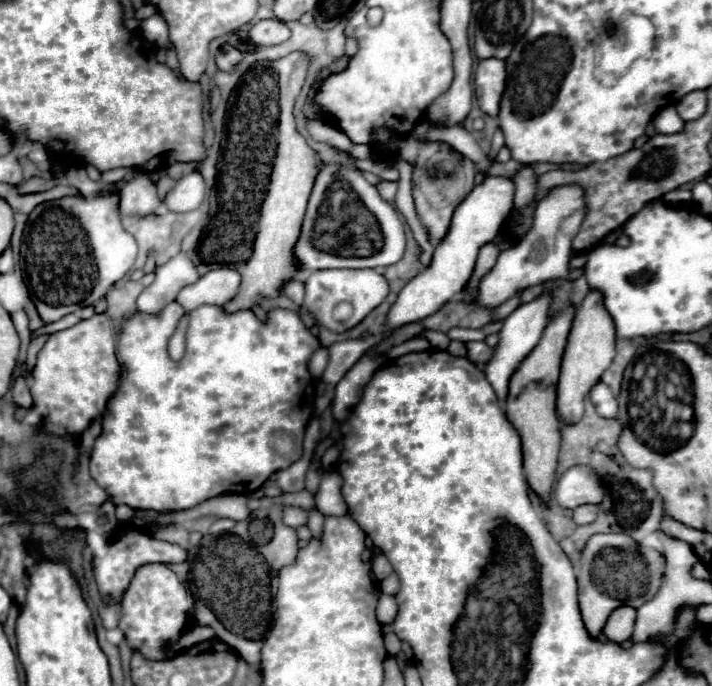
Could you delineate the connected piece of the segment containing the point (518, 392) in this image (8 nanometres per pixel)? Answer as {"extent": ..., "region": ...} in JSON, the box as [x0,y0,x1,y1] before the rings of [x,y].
{"extent":[505,307,573,503],"region":[[[567,307],[559,317],[551,319],[543,331],[539,345],[523,359],[509,383],[509,397],[505,401],[507,419],[521,435],[523,445],[523,471],[533,493],[549,503],[551,487],[555,481],[557,455],[561,447],[561,419],[557,415],[557,381],[561,359],[567,345],[567,335],[573,321],[573,307]]]}

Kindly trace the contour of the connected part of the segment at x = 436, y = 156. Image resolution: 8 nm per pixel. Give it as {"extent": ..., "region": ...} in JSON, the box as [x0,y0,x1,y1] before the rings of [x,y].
{"extent":[397,137,477,243],"region":[[[405,137],[397,139],[397,151],[405,161],[413,165],[413,197],[415,197],[417,215],[427,233],[431,235],[431,239],[439,243],[443,241],[443,235],[447,235],[451,227],[453,211],[473,189],[477,171],[469,159],[465,159],[463,155],[459,155],[447,143],[441,141],[419,143],[413,137]]]}

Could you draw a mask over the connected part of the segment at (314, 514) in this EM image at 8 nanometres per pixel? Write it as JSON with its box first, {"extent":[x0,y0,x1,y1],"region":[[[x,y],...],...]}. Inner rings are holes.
{"extent":[307,509,323,537],"region":[[[311,509],[311,517],[309,517],[309,523],[307,523],[307,527],[311,529],[311,533],[317,537],[317,535],[321,535],[321,527],[323,527],[323,515],[317,511],[317,509]]]}

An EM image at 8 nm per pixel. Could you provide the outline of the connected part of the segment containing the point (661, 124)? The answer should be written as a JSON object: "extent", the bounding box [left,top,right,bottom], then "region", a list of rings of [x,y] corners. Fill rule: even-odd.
{"extent":[653,107,685,133],"region":[[[665,107],[653,117],[653,125],[657,133],[677,133],[683,129],[685,121],[679,117],[675,107]]]}

